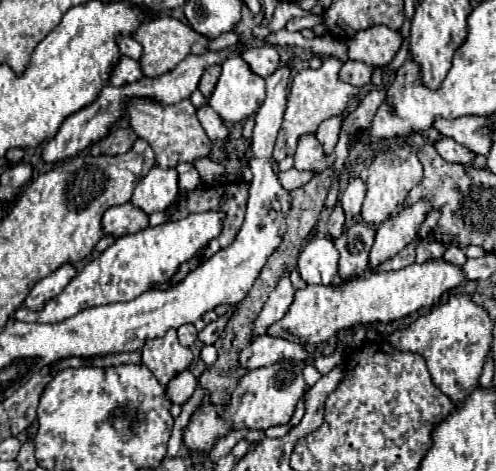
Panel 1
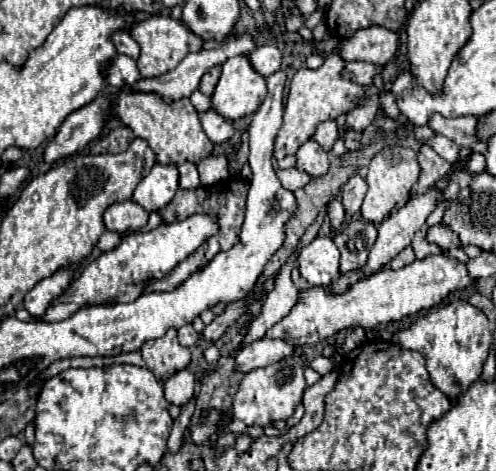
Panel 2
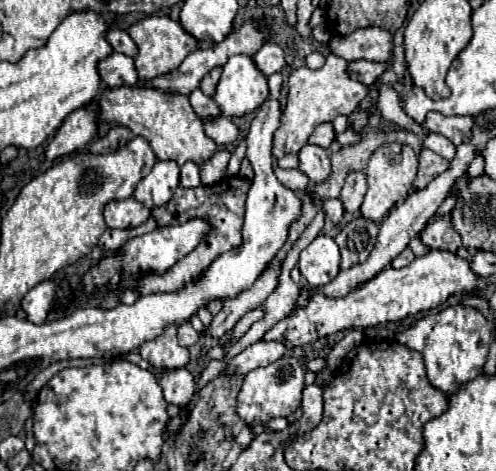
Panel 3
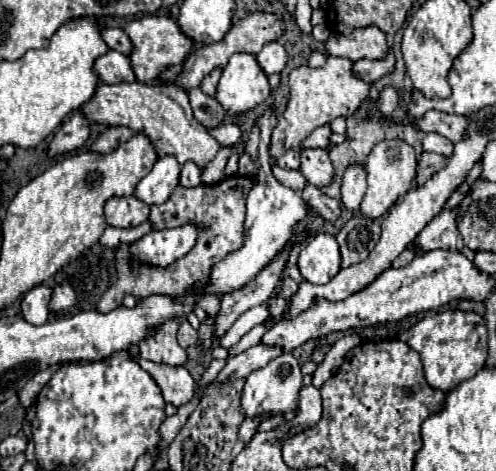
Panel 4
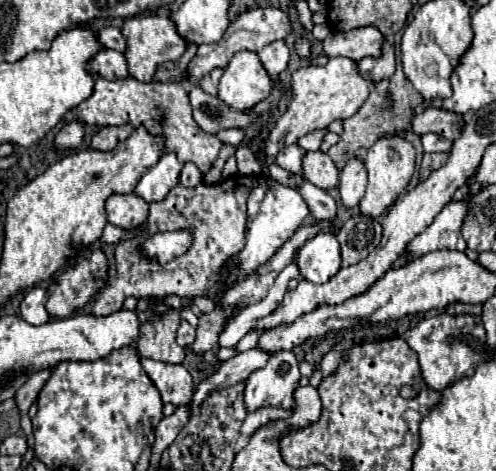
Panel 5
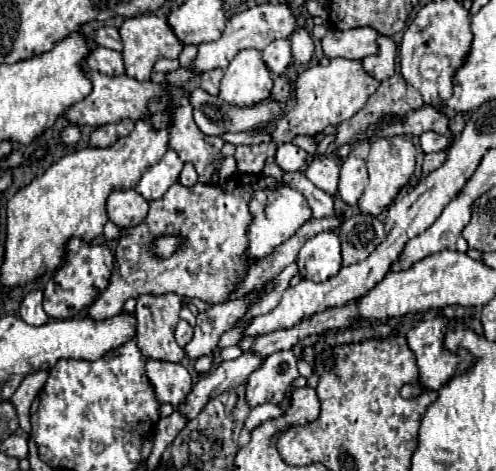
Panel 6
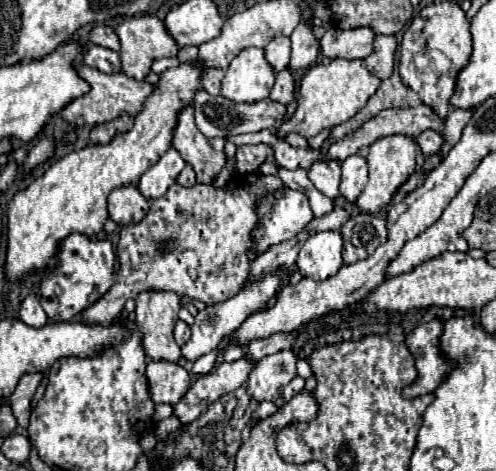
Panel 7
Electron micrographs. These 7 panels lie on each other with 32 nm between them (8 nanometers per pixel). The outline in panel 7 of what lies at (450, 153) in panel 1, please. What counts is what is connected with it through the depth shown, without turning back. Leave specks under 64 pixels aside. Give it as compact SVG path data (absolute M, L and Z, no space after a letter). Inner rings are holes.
M424 130L416 140L418 140L418 144L420 144L424 154L434 154L444 144L444 138L438 132L434 132L434 130Z

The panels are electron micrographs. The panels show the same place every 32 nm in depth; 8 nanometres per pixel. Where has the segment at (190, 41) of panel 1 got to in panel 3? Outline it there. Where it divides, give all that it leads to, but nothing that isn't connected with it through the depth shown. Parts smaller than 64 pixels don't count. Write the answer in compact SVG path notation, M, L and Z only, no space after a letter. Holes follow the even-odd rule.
M146 16L144 20L134 22L128 28L128 34L138 44L138 56L134 58L134 62L136 62L136 70L138 70L138 76L142 82L178 68L180 62L190 52L198 50L198 40L192 34L188 34L180 22L176 22L168 16Z

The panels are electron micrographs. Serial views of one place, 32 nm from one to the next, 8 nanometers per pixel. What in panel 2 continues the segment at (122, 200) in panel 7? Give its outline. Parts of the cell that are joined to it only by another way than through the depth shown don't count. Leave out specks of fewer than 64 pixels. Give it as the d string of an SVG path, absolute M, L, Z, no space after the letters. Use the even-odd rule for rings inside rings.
M132 200L122 202L122 204L112 204L104 212L104 226L106 230L128 234L128 232L138 232L142 226L148 222L148 212L134 204Z

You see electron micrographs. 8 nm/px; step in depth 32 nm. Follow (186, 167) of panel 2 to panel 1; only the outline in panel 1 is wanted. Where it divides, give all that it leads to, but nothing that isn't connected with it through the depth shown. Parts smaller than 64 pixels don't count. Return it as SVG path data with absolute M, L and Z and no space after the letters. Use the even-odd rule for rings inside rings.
M182 162L176 166L178 172L178 186L180 190L194 190L200 184L200 176L190 162Z

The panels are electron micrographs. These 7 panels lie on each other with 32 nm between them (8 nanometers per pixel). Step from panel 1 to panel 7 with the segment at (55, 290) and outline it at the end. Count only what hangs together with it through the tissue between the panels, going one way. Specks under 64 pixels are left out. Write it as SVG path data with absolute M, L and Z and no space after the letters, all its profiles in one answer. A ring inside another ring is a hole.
M30 294L24 298L22 306L20 306L20 320L28 326L40 328L44 324L48 324L48 316L40 306L40 296L38 294Z

